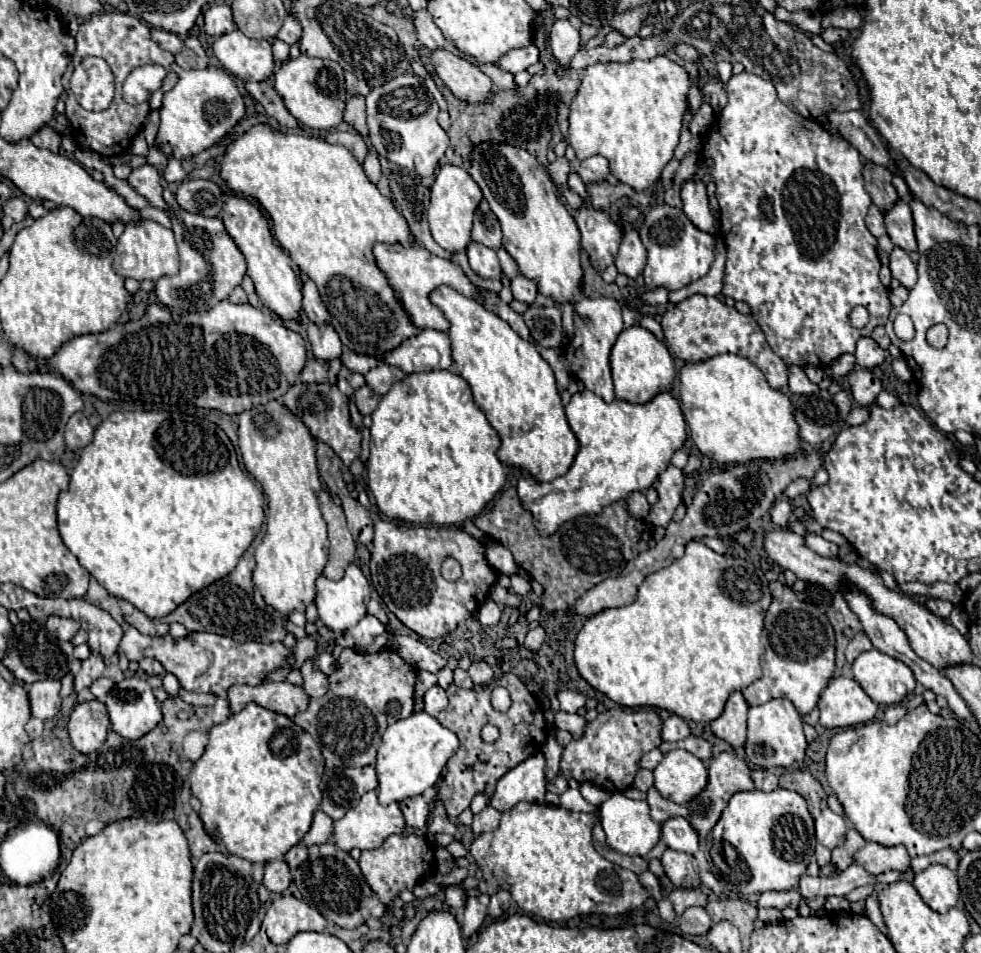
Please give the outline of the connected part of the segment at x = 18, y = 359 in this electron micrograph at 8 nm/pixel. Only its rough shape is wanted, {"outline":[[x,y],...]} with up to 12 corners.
{"outline":[[14,349],[12,365],[20,373],[36,371],[36,363],[22,349]]}

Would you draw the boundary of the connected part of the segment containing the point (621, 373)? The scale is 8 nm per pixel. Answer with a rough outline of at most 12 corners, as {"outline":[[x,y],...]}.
{"outline":[[648,329],[612,347],[618,399],[644,405],[674,381],[670,351]]}

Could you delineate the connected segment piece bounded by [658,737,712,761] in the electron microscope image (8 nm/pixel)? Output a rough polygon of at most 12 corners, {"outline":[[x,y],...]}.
{"outline":[[686,737],[676,743],[660,743],[662,753],[686,749],[708,761],[712,757],[710,743],[700,737]]}

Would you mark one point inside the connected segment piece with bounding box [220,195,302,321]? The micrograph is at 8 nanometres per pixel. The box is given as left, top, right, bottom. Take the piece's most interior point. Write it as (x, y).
(269, 266)

